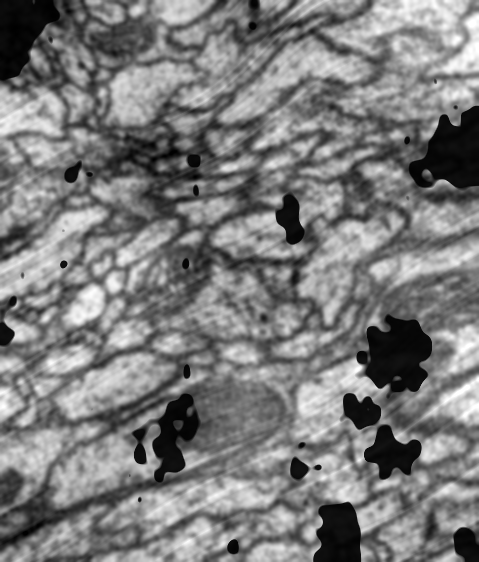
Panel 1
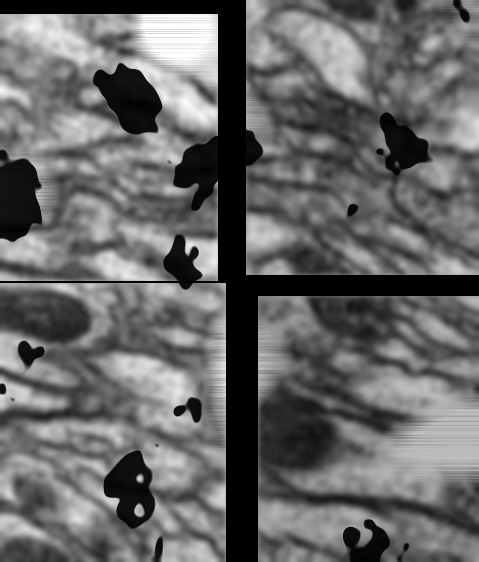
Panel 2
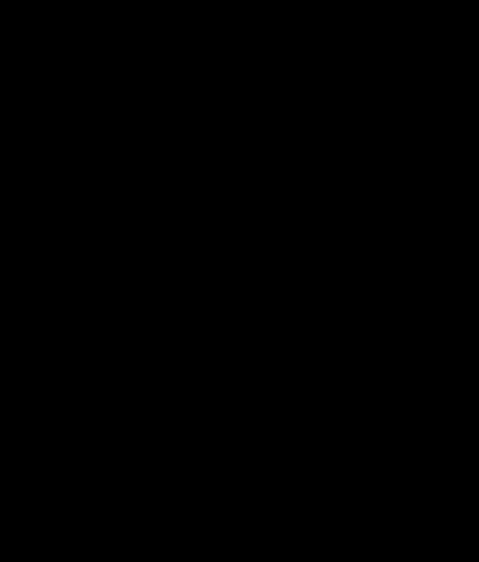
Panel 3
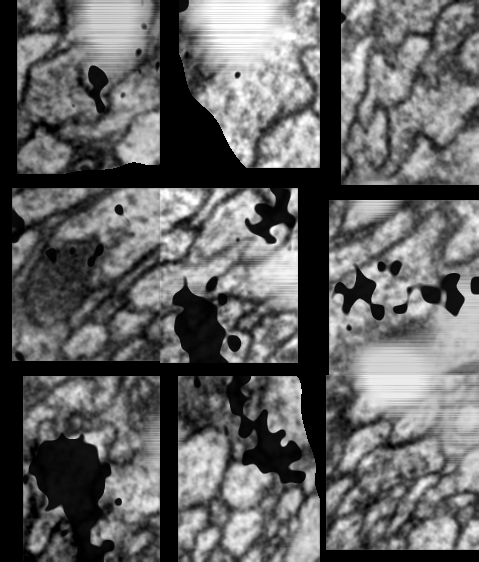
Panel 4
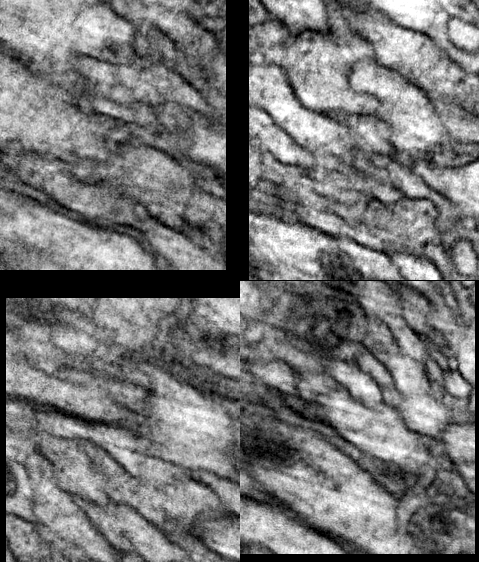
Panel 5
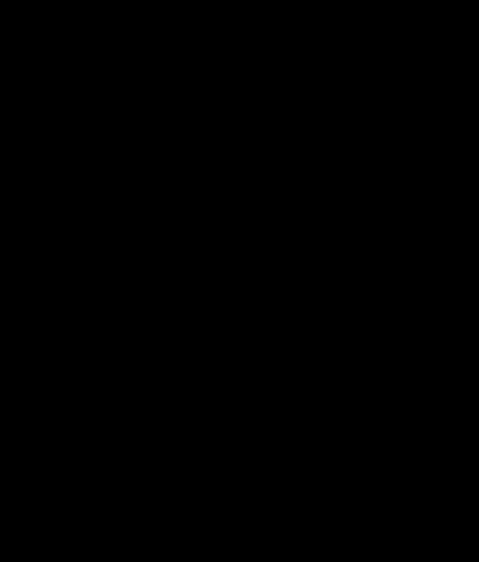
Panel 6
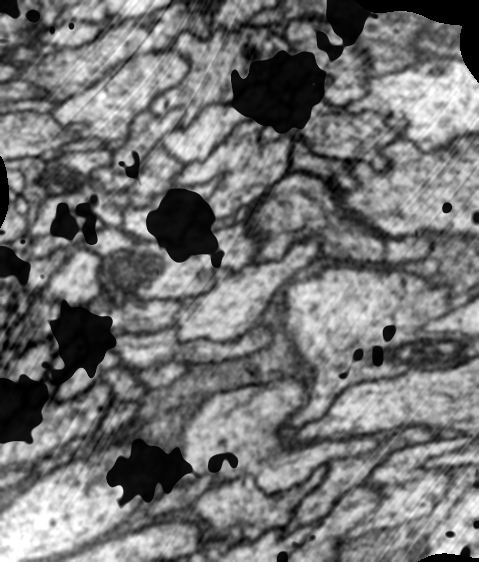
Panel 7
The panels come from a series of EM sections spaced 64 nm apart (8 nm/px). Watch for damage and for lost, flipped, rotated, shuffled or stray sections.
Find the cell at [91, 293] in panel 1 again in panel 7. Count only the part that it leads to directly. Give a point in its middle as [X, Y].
[33, 367]

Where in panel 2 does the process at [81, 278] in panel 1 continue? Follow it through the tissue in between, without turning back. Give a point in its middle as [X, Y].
[451, 306]

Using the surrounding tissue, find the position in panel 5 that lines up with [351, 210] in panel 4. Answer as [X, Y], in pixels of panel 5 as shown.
[42, 428]

